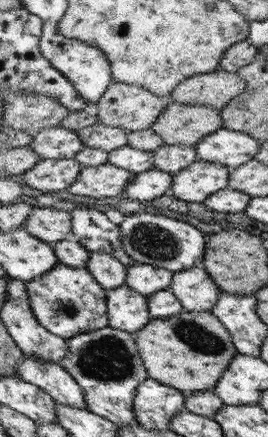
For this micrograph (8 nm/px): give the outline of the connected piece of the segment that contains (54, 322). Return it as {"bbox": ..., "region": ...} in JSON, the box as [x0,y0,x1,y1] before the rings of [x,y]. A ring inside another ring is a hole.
{"bbox":[27,262,111,340],"region":[[[60,262],[53,271],[27,286],[36,316],[54,334],[69,340],[111,326],[108,290],[88,267],[71,267]]]}

